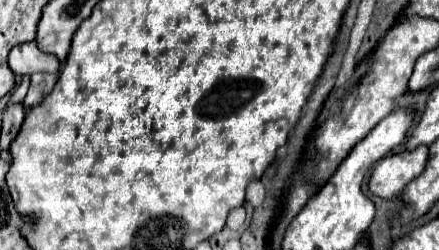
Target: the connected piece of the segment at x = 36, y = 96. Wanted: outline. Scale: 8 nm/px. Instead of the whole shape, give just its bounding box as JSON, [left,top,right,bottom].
[23,73,59,109]

